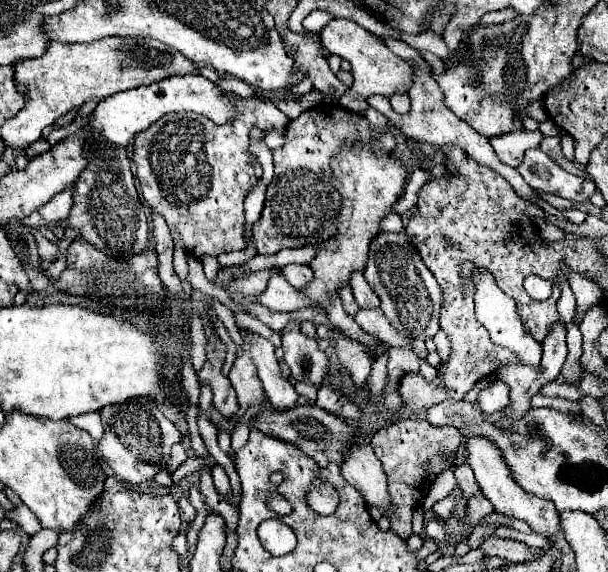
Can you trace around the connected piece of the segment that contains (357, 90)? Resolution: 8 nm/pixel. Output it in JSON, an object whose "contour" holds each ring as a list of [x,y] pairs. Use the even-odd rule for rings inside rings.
{"contour":[[[332,19],[320,31],[320,39],[322,39],[322,45],[328,49],[328,53],[340,55],[342,59],[348,59],[352,65],[354,83],[350,87],[350,93],[346,93],[346,97],[342,97],[342,101],[340,101],[342,107],[346,107],[350,111],[356,111],[356,99],[366,99],[374,93],[380,93],[384,97],[392,97],[396,93],[404,95],[414,85],[416,65],[394,55],[380,37],[372,35],[370,31],[362,29],[360,25],[354,25],[352,21],[334,21]]]}

